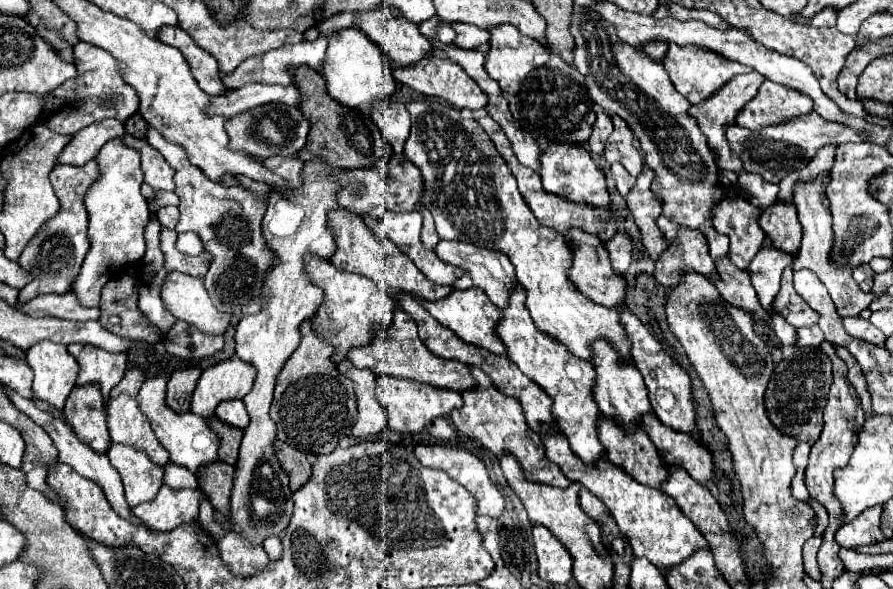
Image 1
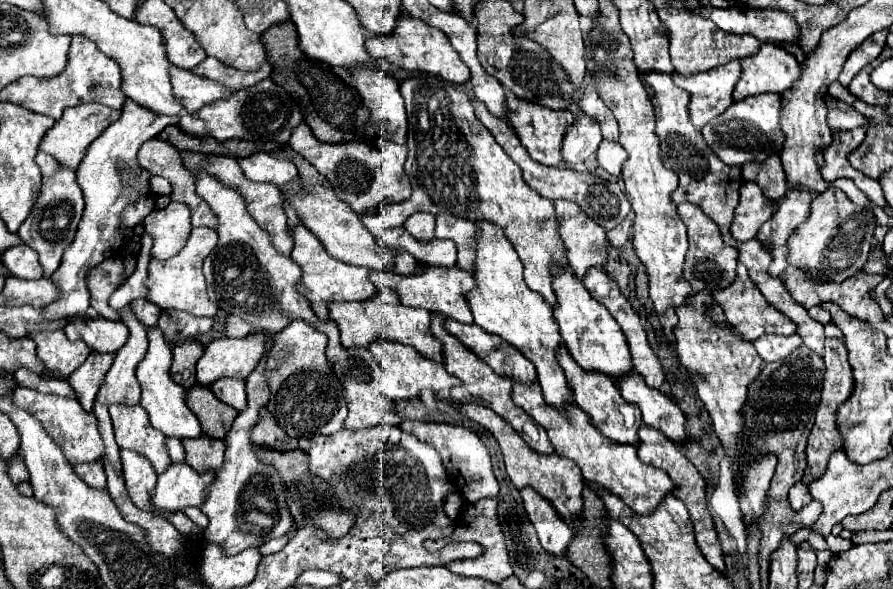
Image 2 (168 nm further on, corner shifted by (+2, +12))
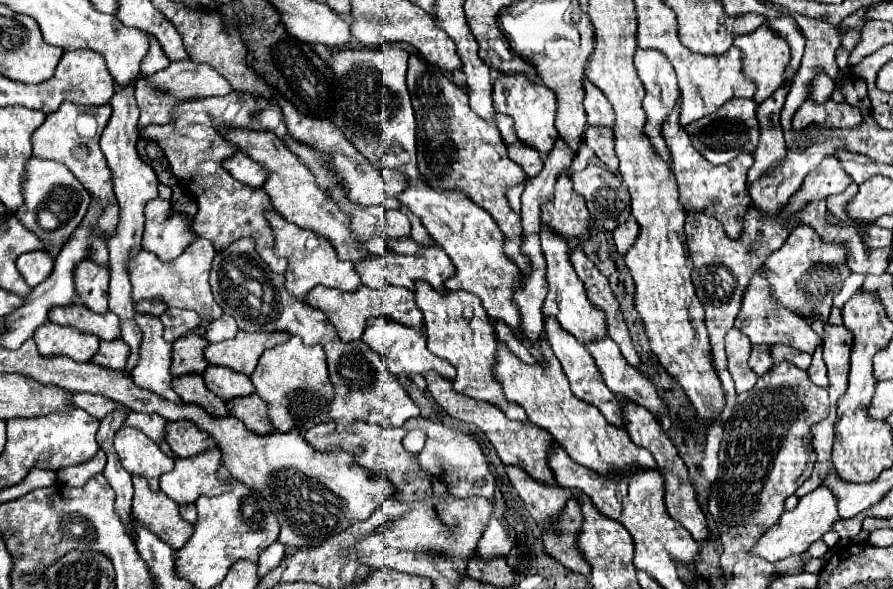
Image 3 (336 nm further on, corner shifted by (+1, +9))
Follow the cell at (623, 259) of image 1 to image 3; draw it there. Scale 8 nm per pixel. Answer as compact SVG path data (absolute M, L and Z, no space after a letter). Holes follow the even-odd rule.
M632 217L626 223L622 223L620 227L616 227L616 231L612 235L614 235L614 245L620 255L624 255L630 249L630 245L638 237L638 231L640 231L640 227L638 227L636 219L632 219Z

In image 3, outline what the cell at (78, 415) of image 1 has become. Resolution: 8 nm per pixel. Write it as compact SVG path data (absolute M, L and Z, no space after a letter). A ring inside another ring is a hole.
M116 339L116 341L100 341L100 351L92 357L92 363L112 371L124 371L126 359L128 359L128 345L122 339Z

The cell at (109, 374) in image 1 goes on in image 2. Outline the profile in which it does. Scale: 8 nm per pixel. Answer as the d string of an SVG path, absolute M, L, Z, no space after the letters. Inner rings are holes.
M75 316L69 324L65 324L65 334L69 340L85 340L95 352L117 352L127 336L129 330L119 320L105 320L105 318L85 318Z

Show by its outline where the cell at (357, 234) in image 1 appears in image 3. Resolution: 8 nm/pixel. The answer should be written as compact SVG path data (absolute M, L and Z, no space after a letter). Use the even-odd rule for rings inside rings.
M224 131L222 133L228 141L236 143L238 149L246 151L248 157L258 161L266 171L268 179L264 183L264 191L270 195L270 201L274 209L290 223L296 223L302 229L310 229L316 235L324 235L332 247L336 249L340 259L346 261L364 261L370 257L370 253L352 237L350 233L350 219L348 215L338 207L338 203L332 199L328 189L322 189L316 183L316 177L308 171L308 167L300 165L300 159L272 133L268 131Z

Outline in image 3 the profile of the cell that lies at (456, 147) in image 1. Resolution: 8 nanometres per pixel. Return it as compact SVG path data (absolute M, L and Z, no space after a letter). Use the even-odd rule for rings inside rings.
M412 55L408 61L406 83L412 97L412 107L416 109L420 175L424 175L424 181L436 189L462 189L472 201L476 201L476 205L486 209L506 237L504 253L520 267L520 271L528 275L532 265L528 263L528 255L520 251L520 239L524 239L520 213L512 211L506 197L508 187L528 183L528 175L524 175L520 165L510 161L498 129L488 127L488 123L484 123L484 119L470 109L468 95L458 89L438 67L432 67L420 57Z

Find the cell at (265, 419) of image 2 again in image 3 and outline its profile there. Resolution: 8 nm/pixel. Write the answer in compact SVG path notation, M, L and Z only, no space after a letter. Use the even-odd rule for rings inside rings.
M248 395L240 397L240 399L232 399L228 401L228 409L232 411L232 415L236 419L240 419L248 431L256 433L256 435L270 435L276 433L276 429L272 427L270 419L268 419L268 405L258 397L258 395Z

